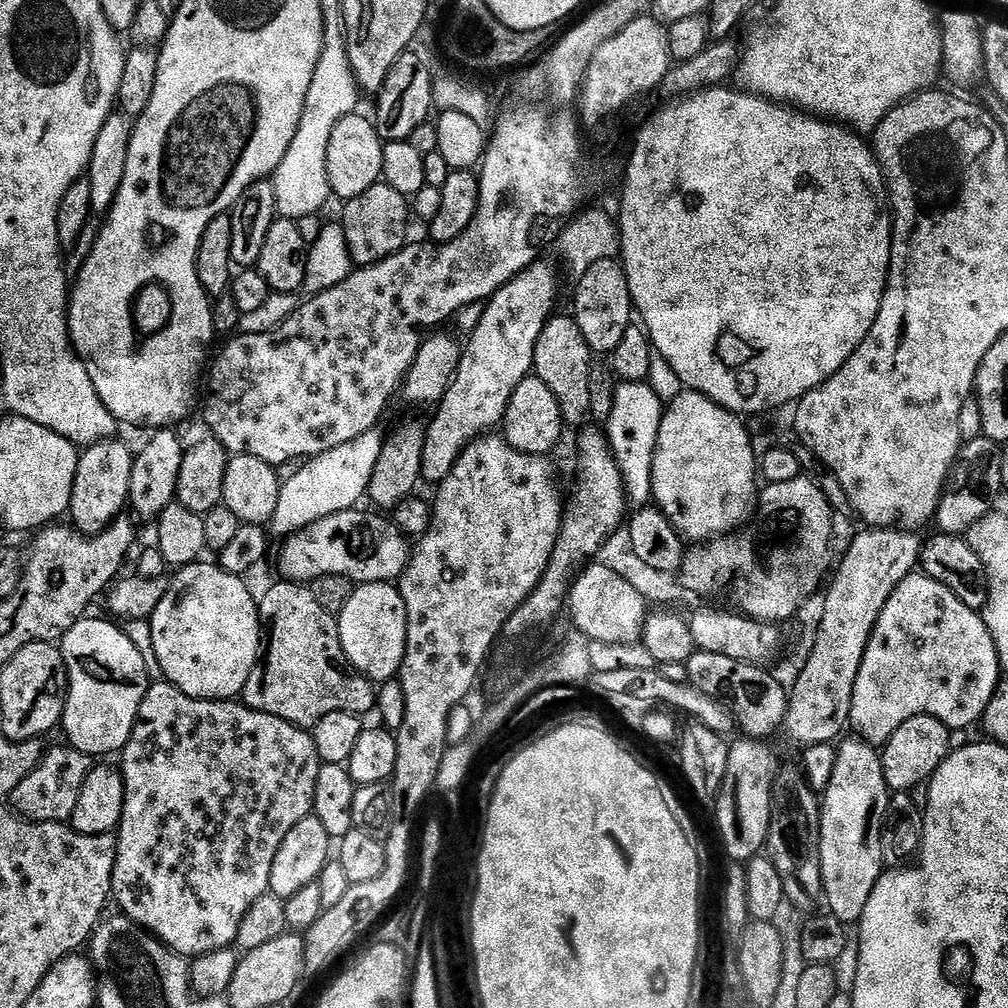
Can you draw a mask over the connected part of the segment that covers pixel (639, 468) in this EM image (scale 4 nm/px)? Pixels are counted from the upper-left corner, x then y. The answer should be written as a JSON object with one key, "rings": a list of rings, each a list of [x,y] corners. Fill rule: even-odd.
{"rings":[[[621,381],[614,394],[608,418],[606,439],[623,474],[629,501],[638,508],[645,507],[652,495],[652,466],[656,454],[657,438],[661,430],[664,402],[661,402],[650,384],[643,381]]]}

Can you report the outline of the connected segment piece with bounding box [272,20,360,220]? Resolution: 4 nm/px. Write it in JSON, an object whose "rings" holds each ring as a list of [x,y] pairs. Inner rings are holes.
{"rings":[[[332,20],[324,23],[324,46],[316,67],[311,88],[307,92],[299,128],[292,143],[285,147],[282,162],[272,176],[275,190],[277,213],[283,219],[300,219],[322,212],[327,200],[331,199],[326,154],[329,152],[330,135],[342,117],[357,111],[360,87],[349,66],[347,43],[336,31],[341,31],[341,23]]]}

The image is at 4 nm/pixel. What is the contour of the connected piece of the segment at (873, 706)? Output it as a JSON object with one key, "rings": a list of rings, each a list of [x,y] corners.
{"rings":[[[913,574],[906,577],[894,591],[892,596],[886,602],[886,606],[882,610],[882,614],[878,618],[876,627],[872,629],[869,638],[868,648],[865,650],[865,656],[861,662],[861,670],[858,672],[857,686],[853,692],[853,708],[850,719],[851,727],[856,727],[861,737],[867,740],[873,746],[883,746],[888,743],[891,736],[905,724],[910,718],[915,716],[933,716],[938,718],[950,730],[956,728],[968,728],[971,724],[979,725],[984,718],[984,712],[987,711],[997,692],[1002,687],[1000,681],[1000,671],[1002,665],[1000,655],[996,649],[996,643],[992,637],[992,631],[988,629],[987,619],[977,609],[966,606],[966,602],[962,602],[962,598],[958,598],[958,594],[954,594],[946,586],[942,586],[942,582],[938,582],[934,578],[923,574]]]}

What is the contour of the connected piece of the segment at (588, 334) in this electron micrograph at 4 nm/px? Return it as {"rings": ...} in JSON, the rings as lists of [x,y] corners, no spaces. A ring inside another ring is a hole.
{"rings":[[[612,258],[604,259],[590,266],[579,280],[580,285],[576,288],[576,313],[574,313],[576,325],[582,330],[593,353],[611,354],[622,342],[626,330],[634,320],[634,305],[624,265]]]}

